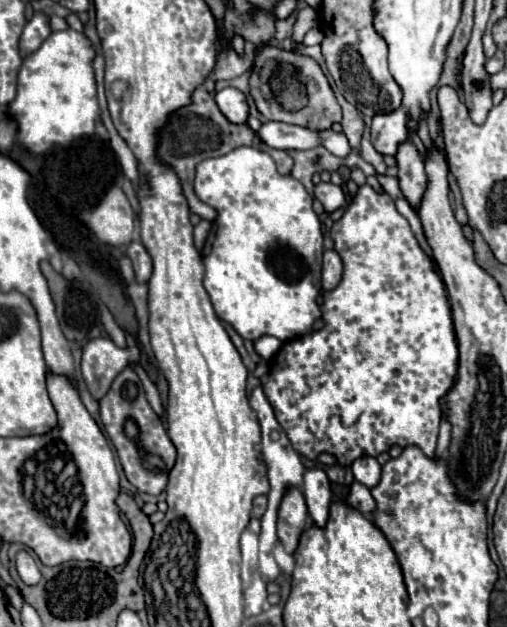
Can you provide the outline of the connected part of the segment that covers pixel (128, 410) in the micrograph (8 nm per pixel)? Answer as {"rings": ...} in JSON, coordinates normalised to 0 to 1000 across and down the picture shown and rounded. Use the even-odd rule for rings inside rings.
{"rings":[[[250,585],[227,601],[215,627],[199,636],[195,652],[203,681],[231,716],[250,767],[266,774],[278,786],[314,789],[329,774],[329,758],[349,726],[314,662],[294,649],[278,608],[262,589]]]}

